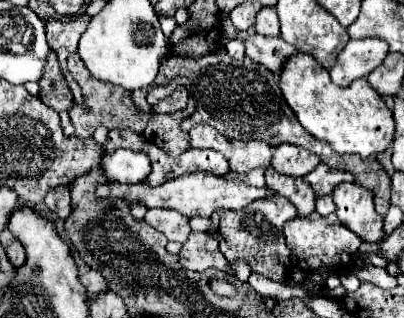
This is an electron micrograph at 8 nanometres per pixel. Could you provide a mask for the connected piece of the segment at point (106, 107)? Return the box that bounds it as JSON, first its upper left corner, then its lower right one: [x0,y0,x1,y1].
[68,53,152,137]

